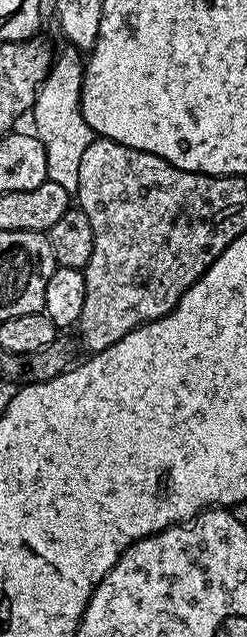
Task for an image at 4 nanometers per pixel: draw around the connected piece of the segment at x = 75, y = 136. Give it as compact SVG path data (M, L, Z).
M66 47L53 58L32 110L34 133L43 143L48 160L47 180L58 183L71 194L75 194L78 189L81 156L96 139L96 134L82 115L84 73L83 56L76 49Z

